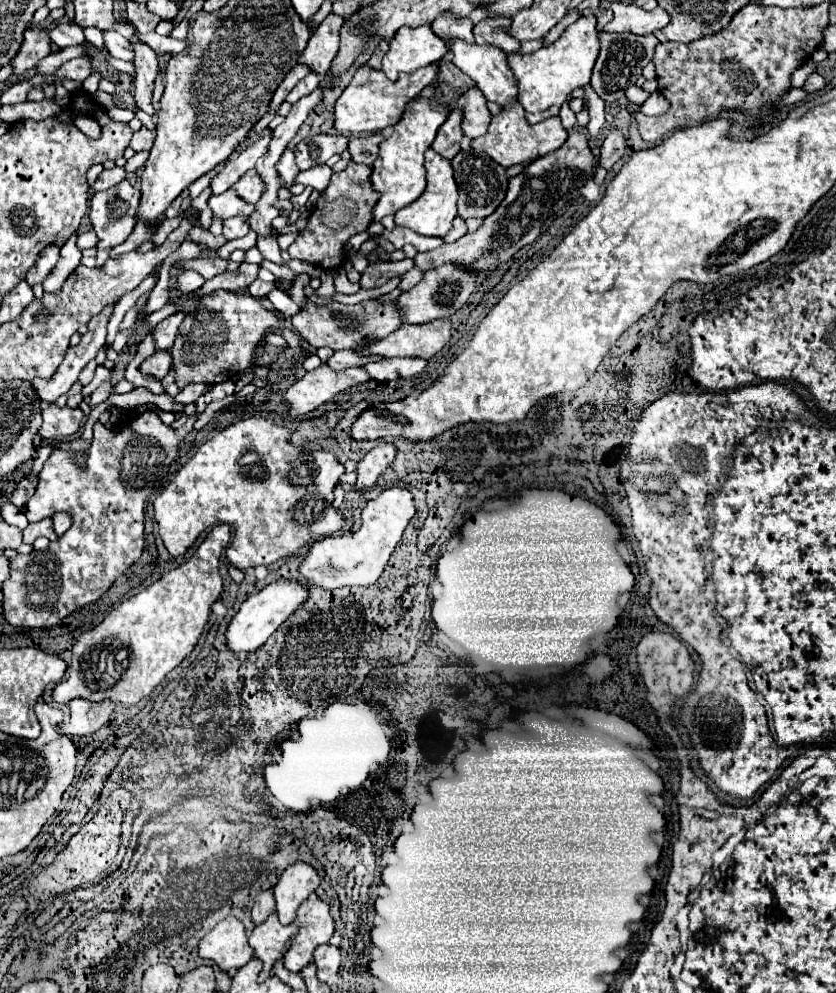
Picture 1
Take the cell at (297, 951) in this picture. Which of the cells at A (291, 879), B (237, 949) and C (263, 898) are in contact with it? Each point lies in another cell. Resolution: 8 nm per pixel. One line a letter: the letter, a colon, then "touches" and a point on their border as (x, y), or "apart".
A: touches (300, 904)
B: apart
C: apart

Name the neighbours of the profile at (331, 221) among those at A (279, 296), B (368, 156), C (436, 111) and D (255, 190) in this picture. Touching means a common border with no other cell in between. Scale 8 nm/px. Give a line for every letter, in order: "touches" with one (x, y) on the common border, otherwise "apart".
A: apart
B: touches (361, 163)
C: touches (374, 191)
D: apart

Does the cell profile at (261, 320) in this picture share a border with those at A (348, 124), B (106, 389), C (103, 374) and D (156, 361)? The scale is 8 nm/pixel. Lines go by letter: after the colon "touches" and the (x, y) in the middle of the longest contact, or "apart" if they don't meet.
A: apart
B: apart
C: apart
D: touches (171, 358)

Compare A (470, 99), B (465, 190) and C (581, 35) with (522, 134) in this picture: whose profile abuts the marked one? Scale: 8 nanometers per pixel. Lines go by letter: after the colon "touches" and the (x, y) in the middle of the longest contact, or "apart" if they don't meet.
A: touches (486, 130)
B: touches (490, 157)
C: touches (526, 118)

